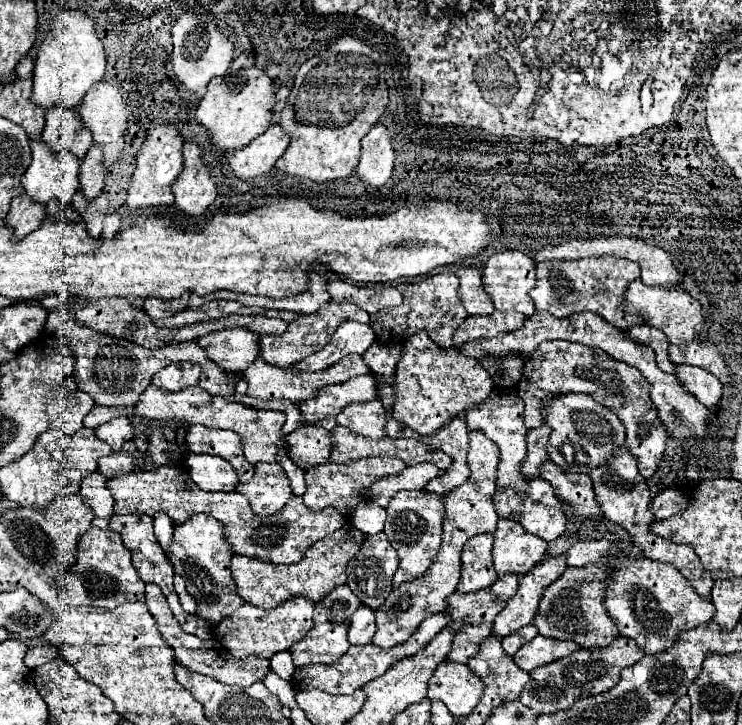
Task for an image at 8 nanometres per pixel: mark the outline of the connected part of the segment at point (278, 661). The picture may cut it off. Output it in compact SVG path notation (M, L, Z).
M288 650L278 652L270 659L271 669L278 674L280 678L291 681L292 674L296 666L293 663L292 656Z

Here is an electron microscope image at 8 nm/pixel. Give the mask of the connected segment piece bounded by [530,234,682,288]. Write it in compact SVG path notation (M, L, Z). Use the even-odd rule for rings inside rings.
M598 236L598 238L578 238L572 242L562 242L558 246L546 246L542 250L536 250L530 258L534 262L542 262L542 260L580 260L580 258L592 258L592 256L616 256L616 258L628 258L634 262L640 262L642 268L642 282L648 286L682 286L682 274L676 270L674 260L670 254L666 254L664 248L654 246L650 242L644 242L640 238L632 238L632 236Z

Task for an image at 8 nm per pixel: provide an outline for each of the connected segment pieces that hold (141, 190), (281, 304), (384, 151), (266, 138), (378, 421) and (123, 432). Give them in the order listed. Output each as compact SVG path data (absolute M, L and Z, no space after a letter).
M158 126L148 134L144 140L138 156L136 156L136 170L128 186L128 198L126 206L130 210L140 210L140 208L150 208L150 206L160 206L160 204L172 204L174 196L170 192L170 184L178 178L182 172L182 144L184 140L180 138L178 130L172 126Z
M310 270L310 274L308 274L308 288L302 294L296 294L296 296L286 296L286 298L278 300L278 298L238 294L238 302L246 304L246 306L292 310L292 312L298 312L298 314L314 314L328 300L330 300L330 294L326 290L326 280L314 270Z
M376 122L362 138L362 154L356 172L364 184L380 188L390 180L392 170L394 150L390 146L390 132L382 122Z
M274 124L264 134L254 138L254 142L244 146L242 150L236 150L230 156L228 164L236 178L252 180L256 176L268 174L276 160L284 154L288 144L290 144L288 134L284 134L284 130Z
M380 398L362 404L350 404L336 416L340 426L350 428L356 434L366 438L384 438L386 436L386 410Z
M120 416L120 418L114 418L106 424L102 424L96 430L96 436L106 442L106 432L112 432L112 442L122 442L124 444L126 440L132 440L132 426L130 426L130 420L126 416Z

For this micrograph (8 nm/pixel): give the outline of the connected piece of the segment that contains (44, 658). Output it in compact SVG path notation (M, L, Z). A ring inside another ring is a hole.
M52 644L36 646L36 648L30 648L30 650L26 652L24 662L26 662L26 666L28 666L28 668L38 668L38 666L42 666L42 664L50 662L52 658L56 658L58 654L60 654L58 646L52 646Z

